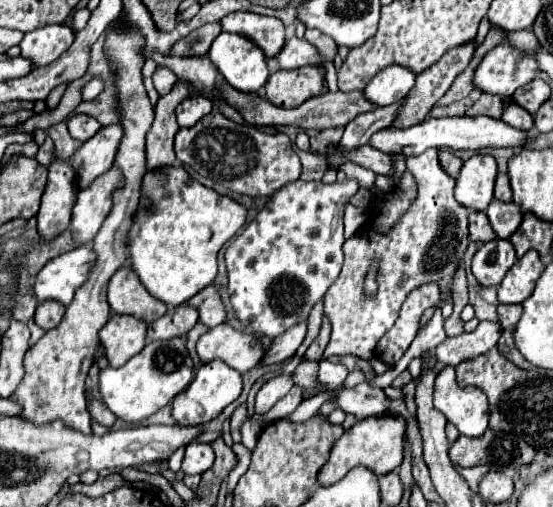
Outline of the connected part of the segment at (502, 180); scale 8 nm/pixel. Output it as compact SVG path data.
M499 173L497 175L497 181L495 181L495 199L501 199L501 201L511 201L511 187L509 187L509 177L505 173Z

